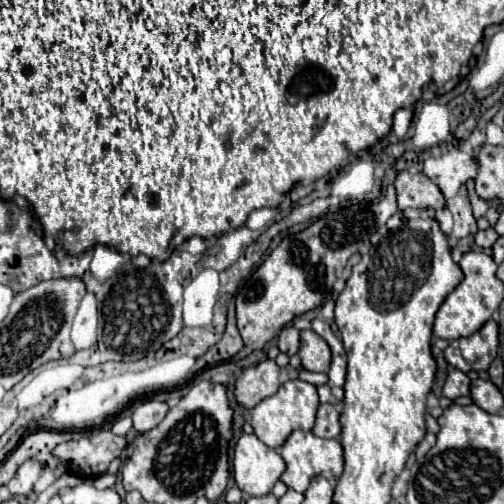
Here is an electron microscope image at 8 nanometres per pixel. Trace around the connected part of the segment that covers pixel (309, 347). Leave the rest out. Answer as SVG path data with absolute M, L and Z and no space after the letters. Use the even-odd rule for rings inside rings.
M303 330L301 332L299 358L301 358L301 364L303 364L305 370L311 370L311 372L329 372L329 366L331 366L331 348L313 330Z

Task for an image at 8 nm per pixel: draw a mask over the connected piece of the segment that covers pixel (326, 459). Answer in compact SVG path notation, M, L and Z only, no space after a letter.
M295 430L287 442L281 448L281 456L287 464L287 470L283 472L281 480L297 490L297 492L305 492L309 486L309 480L315 476L323 476L331 482L335 482L341 474L343 474L343 448L339 440L325 440L315 436L313 432L303 432L303 430Z

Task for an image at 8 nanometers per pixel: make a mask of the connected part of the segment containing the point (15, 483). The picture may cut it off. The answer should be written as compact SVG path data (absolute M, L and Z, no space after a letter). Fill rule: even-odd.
M27 460L17 470L17 474L11 478L11 482L9 482L11 494L13 496L27 496L27 494L31 494L37 478L41 476L41 470L43 470L43 466L37 460Z

